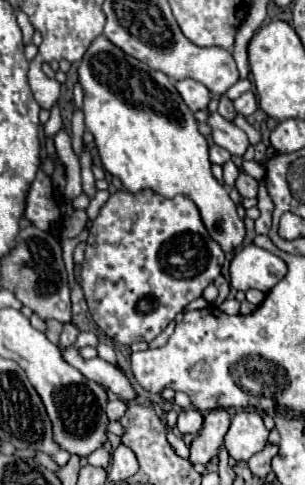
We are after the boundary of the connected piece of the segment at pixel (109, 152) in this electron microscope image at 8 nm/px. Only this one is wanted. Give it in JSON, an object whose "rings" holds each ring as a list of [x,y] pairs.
{"rings":[[[105,36],[95,38],[85,52],[85,58],[79,64],[79,82],[85,92],[85,126],[95,136],[95,146],[101,156],[103,168],[117,176],[123,182],[123,188],[131,194],[151,190],[153,194],[159,194],[163,198],[175,198],[177,194],[187,196],[199,208],[203,226],[223,252],[233,252],[237,246],[241,246],[245,238],[245,224],[237,216],[235,202],[211,172],[209,142],[197,130],[195,114],[185,106],[181,94],[175,88],[175,82],[165,74],[145,66],[143,62],[129,58],[123,50],[117,50],[117,46],[113,46]]]}

